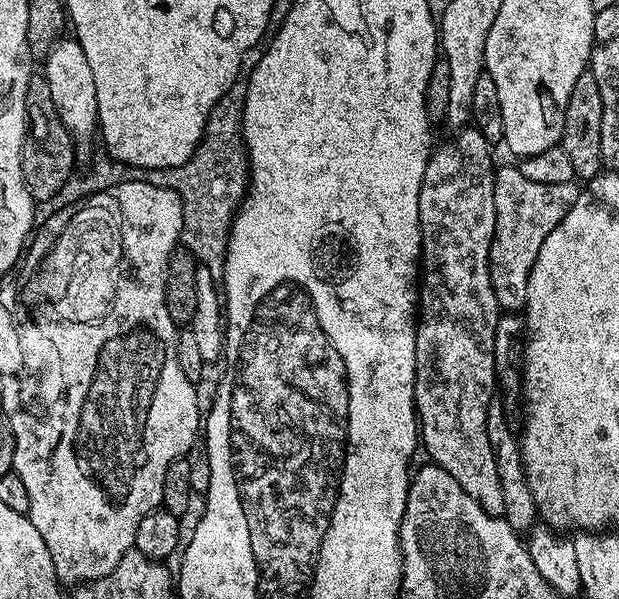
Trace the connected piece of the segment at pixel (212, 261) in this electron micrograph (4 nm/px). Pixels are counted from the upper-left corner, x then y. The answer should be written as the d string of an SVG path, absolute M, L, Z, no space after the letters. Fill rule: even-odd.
M234 84L207 116L207 124L215 124L215 136L200 142L191 160L179 168L158 168L145 176L150 184L171 188L183 199L182 247L194 256L196 265L209 270L216 282L222 281L231 224L249 187L249 153L243 143L243 103L246 97L247 88Z

